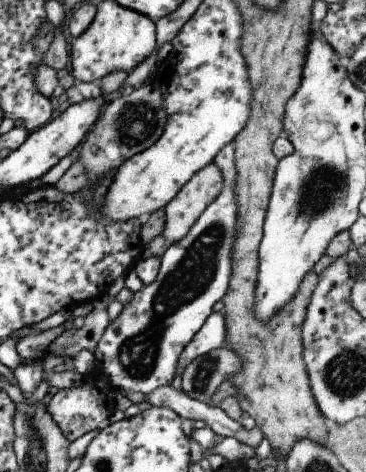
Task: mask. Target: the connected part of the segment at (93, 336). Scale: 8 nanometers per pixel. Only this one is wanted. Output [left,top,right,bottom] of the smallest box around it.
[49,292,113,358]

